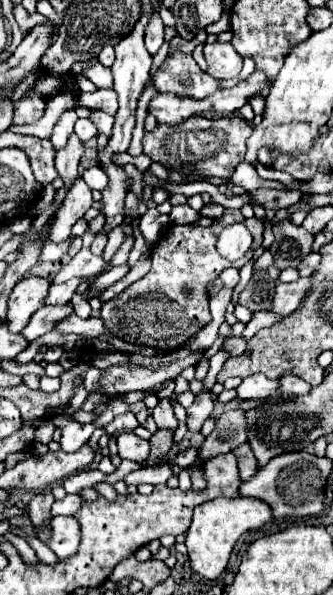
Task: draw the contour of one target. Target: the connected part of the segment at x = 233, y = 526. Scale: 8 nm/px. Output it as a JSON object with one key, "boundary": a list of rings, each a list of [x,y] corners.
{"boundary":[[[221,497],[221,499],[213,499],[209,503],[199,505],[195,509],[193,523],[185,537],[191,569],[205,579],[217,579],[225,571],[231,549],[237,543],[237,539],[249,529],[263,527],[269,519],[271,519],[269,505],[265,501],[253,499],[253,497],[233,497],[233,499]]]}

